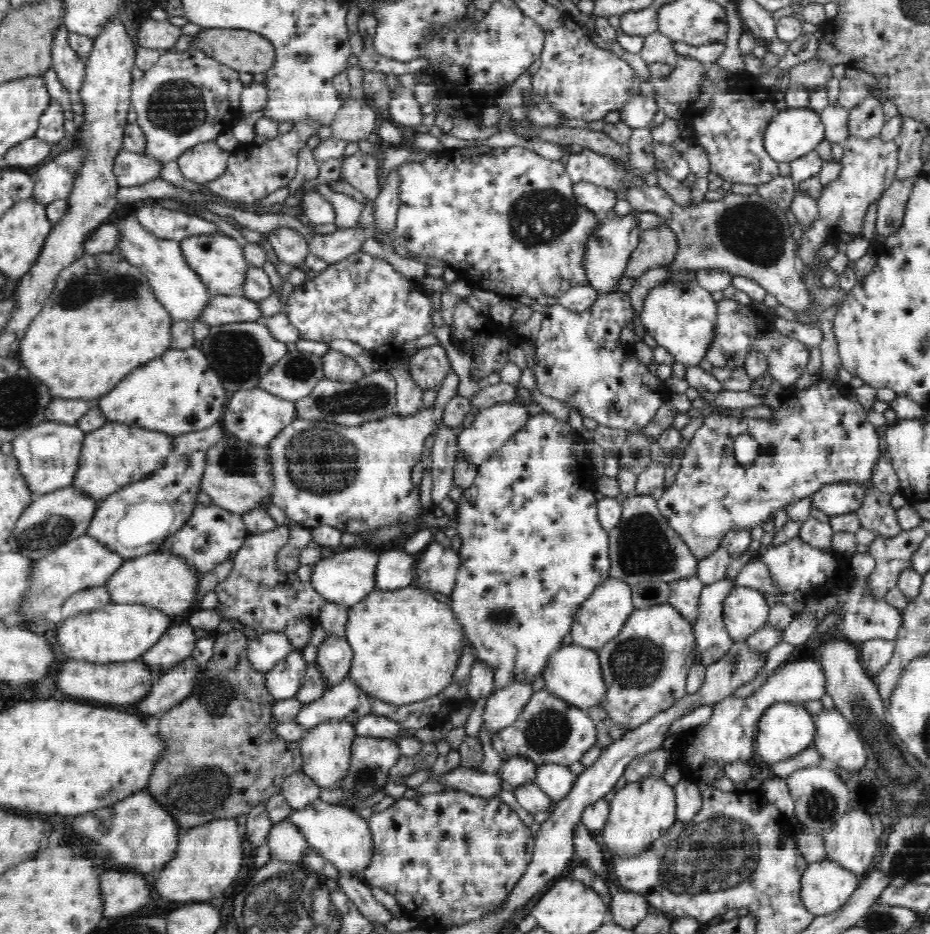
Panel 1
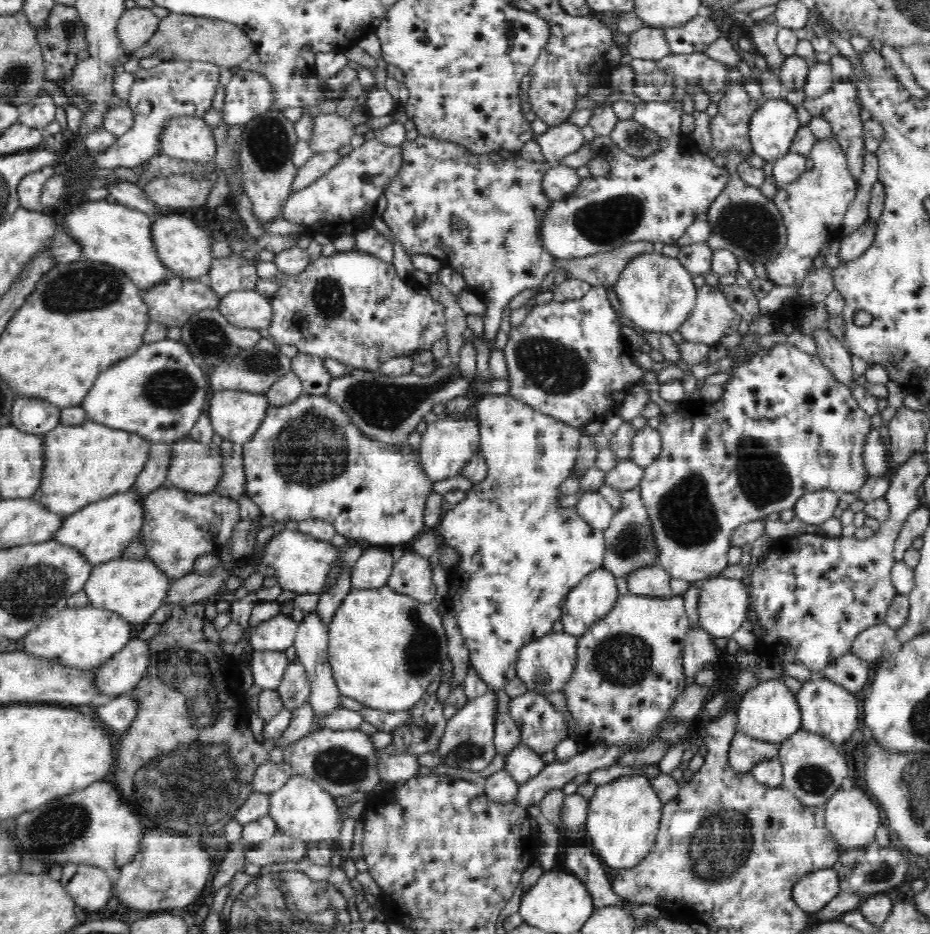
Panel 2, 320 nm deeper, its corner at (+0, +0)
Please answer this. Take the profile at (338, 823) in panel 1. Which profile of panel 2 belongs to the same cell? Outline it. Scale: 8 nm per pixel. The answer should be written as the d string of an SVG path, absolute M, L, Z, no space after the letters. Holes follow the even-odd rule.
M292 775L286 784L277 791L271 792L269 797L270 808L267 815L276 821L280 831L293 838L301 839L307 844L323 842L324 844L331 844L333 847L337 846L344 821L340 821L341 814L338 812L338 805L341 802L322 789L318 782Z

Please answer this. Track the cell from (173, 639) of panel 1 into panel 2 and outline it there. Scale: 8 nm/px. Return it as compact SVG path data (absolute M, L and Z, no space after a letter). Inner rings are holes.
M130 639L124 649L92 670L97 689L102 696L110 697L130 692L141 681L150 661L147 640Z

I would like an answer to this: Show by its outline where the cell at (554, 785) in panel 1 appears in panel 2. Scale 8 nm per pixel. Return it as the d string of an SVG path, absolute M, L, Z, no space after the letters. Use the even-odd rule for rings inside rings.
M521 744L505 756L505 770L518 785L526 784L542 772L548 759Z

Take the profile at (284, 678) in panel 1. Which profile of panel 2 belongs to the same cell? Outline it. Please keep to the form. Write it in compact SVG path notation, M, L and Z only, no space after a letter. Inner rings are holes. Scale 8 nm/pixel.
M285 651L251 652L253 682L266 690L277 690L290 661Z

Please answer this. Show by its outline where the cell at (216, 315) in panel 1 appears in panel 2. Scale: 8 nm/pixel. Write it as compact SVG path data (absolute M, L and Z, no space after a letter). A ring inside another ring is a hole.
M170 277L169 280L162 281L160 286L142 291L142 299L145 300L149 308L149 320L167 327L181 327L195 313L208 309L216 310L221 302L221 297L212 291L207 280L180 277Z

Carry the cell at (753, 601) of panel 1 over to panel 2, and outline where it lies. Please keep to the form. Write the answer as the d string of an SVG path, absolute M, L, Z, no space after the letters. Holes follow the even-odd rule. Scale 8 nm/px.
M714 576L703 580L700 585L700 593L697 604L699 624L720 642L730 638L731 634L742 626L749 612L749 594L742 580Z

